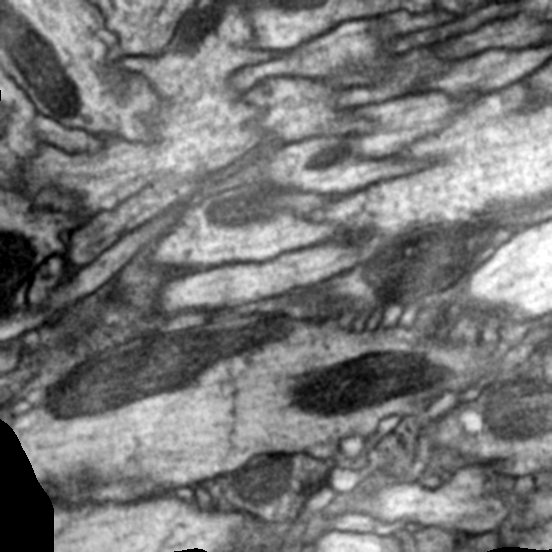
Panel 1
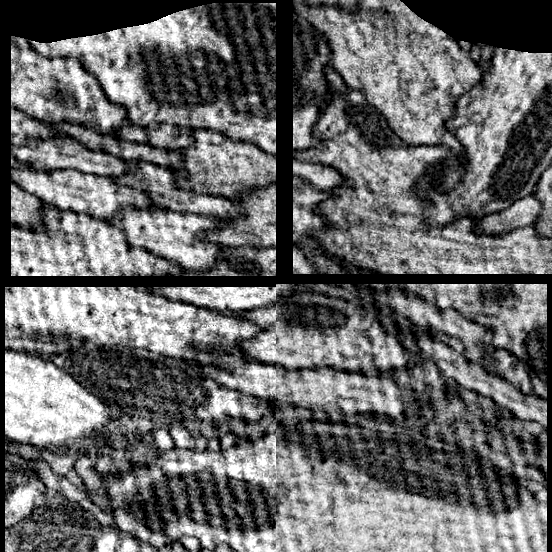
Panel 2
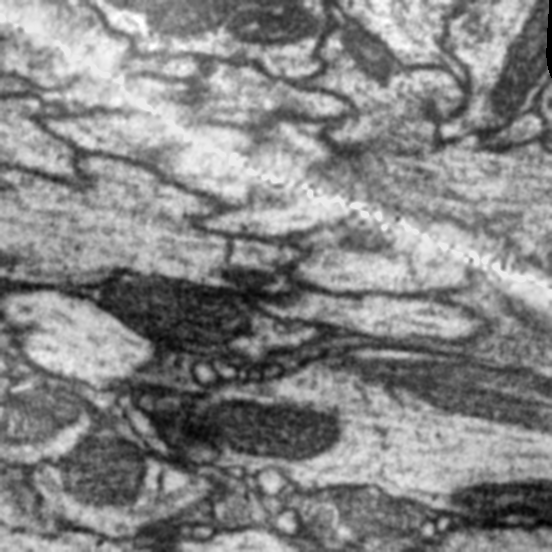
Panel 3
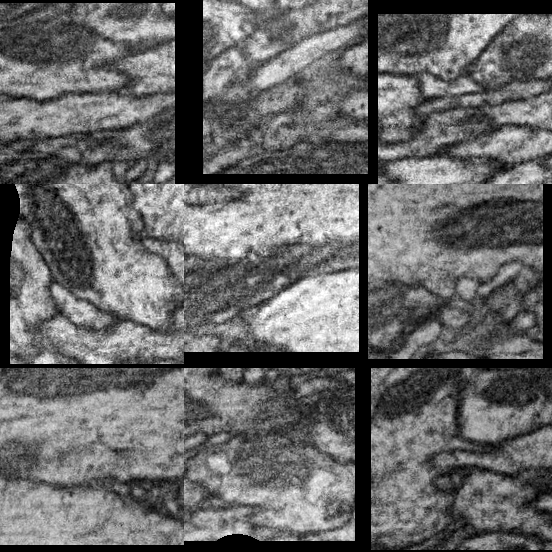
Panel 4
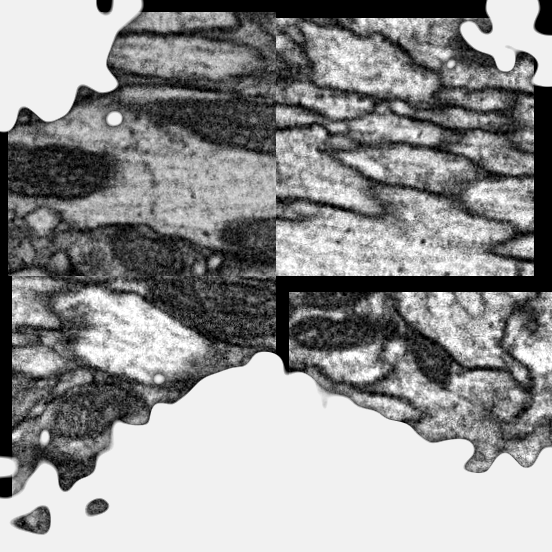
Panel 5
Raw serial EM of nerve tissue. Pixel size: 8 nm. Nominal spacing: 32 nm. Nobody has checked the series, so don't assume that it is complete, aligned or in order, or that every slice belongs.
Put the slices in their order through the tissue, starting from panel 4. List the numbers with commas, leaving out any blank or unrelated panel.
4, 1, 2, 3, 5

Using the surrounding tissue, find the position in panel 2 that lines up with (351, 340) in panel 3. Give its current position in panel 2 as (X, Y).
(300, 414)

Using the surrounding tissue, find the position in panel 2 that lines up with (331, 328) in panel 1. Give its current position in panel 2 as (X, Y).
(241, 443)

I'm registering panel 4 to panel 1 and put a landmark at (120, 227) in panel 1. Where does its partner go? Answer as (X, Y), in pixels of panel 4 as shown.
(305, 29)

